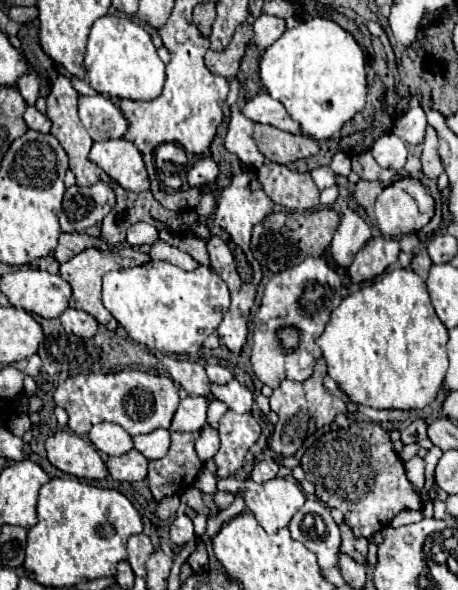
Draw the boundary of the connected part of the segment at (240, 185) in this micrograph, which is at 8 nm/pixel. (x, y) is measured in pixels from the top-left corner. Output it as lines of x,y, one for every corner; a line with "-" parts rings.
248,172
248,174
234,176
232,184
220,192
220,198
218,198
218,204
216,204
216,210
214,210
214,214
228,214
228,234
232,236
234,244
240,246
240,248
246,252
248,262
250,262
252,268
254,268
254,282
260,280
260,274
262,274
262,272
260,272
258,262
252,258
252,254
250,254
250,250
248,250
250,234
252,234
252,228
254,228
258,222
262,222
264,216
272,210
272,206
274,206
274,202
262,192
262,186
258,184
258,178
256,178
252,172

